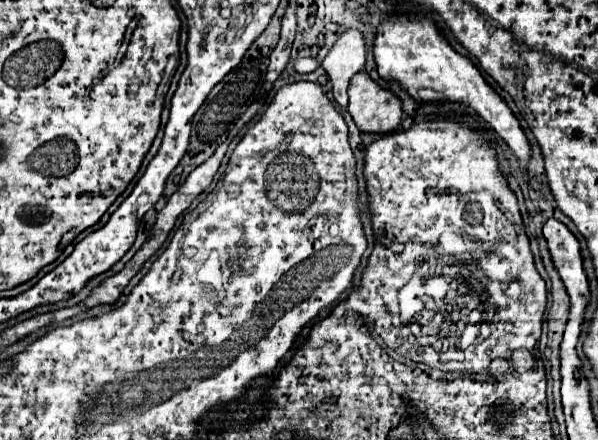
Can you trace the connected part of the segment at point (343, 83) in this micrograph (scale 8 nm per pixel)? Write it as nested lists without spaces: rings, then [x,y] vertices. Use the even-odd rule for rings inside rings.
[[[346,30],[328,56],[322,62],[322,68],[326,70],[330,82],[332,82],[332,94],[334,100],[340,104],[340,108],[348,106],[348,82],[350,78],[360,72],[366,64],[366,42],[360,30]]]

